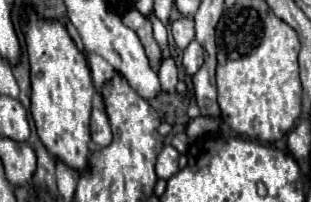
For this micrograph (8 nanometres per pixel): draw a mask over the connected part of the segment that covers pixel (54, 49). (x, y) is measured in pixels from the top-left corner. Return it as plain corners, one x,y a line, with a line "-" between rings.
30,16
30,20
24,24
24,34
26,34
26,48
28,48
28,58
30,58
30,80
32,80
32,94
30,94
30,100
32,100
32,106
30,106
30,112
32,112
32,118
34,118
34,124
36,124
36,130
38,130
38,136
40,140
44,142
46,150
58,160
58,162
64,162
68,168
76,170
80,174
80,170
84,170
84,166
88,166
88,154
90,154
90,112
92,112
92,96
94,96
94,84
92,84
92,78
90,78
90,70
88,70
88,64
86,64
86,58
84,54
76,48
76,44
72,42
68,30
60,24
60,22
46,22
46,20
38,20
36,16

